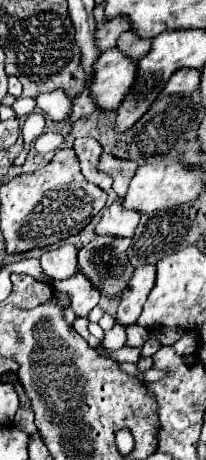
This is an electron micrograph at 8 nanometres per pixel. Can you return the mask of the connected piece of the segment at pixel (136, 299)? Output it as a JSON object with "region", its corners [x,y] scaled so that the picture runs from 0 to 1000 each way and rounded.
{"region":[[[743,574],[684,578],[655,587],[655,600],[626,617],[626,626],[597,630],[597,643],[578,652],[578,674],[568,674],[568,700],[597,709],[655,704],[655,696],[694,678],[694,661],[752,617],[762,604],[762,583]]]}

